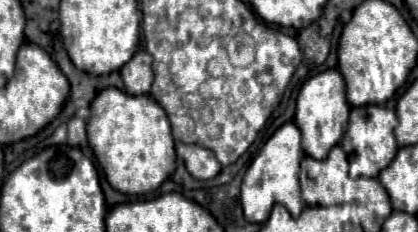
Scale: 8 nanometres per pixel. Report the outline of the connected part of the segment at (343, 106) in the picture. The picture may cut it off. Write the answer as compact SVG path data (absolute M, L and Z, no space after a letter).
M336 68L324 70L310 80L304 82L304 86L298 92L296 100L296 116L294 122L302 132L302 148L308 156L312 158L326 158L326 154L332 150L334 144L340 142L344 128L346 128L346 118L350 114L350 104L346 100L346 90L344 90L344 78Z

